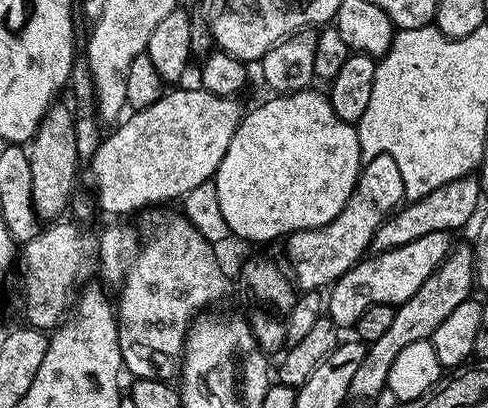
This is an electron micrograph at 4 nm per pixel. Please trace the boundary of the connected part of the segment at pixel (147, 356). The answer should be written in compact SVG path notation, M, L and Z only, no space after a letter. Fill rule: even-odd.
M156 210L156 211L153 211L153 212L156 212L156 213L154 213L154 214L153 214L153 216L152 216L152 221L150 221L150 222L149 222L149 224L148 224L148 237L146 237L146 238L145 238L145 240L144 240L144 245L142 245L142 246L141 246L141 248L140 248L140 253L138 253L138 254L137 254L137 256L136 256L136 257L134 257L134 256L135 256L135 255L133 255L133 256L132 256L132 257L131 257L131 260L132 260L132 259L133 259L133 260L132 260L132 265L130 265L130 266L129 266L129 268L128 268L128 265L127 265L127 267L125 267L125 268L124 268L124 269L123 269L123 272L122 272L122 277L123 277L123 276L124 276L124 285L122 285L122 286L121 286L121 288L120 288L120 304L119 304L119 300L118 300L118 303L117 303L117 304L116 304L116 305L115 305L115 308L114 308L114 311L115 311L115 313L116 313L116 329L117 329L117 330L118 330L118 346L119 346L119 347L120 347L120 353L121 353L121 354L122 354L122 362L123 362L123 363L124 363L124 367L123 367L123 371L124 371L124 372L125 372L125 373L127 373L127 375L128 375L128 372L129 372L129 374L130 374L130 375L129 375L129 377L132 377L132 378L135 378L135 379L137 379L137 380L163 380L163 381L165 381L165 382L172 382L172 381L175 381L175 380L176 380L176 379L177 379L177 376L178 376L178 373L179 373L179 370L180 370L180 365L181 365L181 363L182 363L182 357L183 357L183 354L184 354L184 340L185 340L185 338L187 338L187 336L188 336L188 328L189 328L189 326L190 326L190 325L192 325L192 321L193 321L193 320L195 320L195 319L196 319L196 317L197 317L197 315L198 315L198 309L196 309L196 308L195 308L195 306L194 306L194 305L192 305L192 304L197 304L197 306L198 306L198 307L200 307L200 310L204 310L204 309L207 309L207 308L208 308L208 307L209 307L209 306L212 306L212 305L215 305L215 304L212 304L212 303L214 303L214 302L215 302L215 300L220 300L220 299L222 299L222 298L223 298L223 296L224 296L224 295L226 295L226 294L227 294L227 292L228 292L228 276L227 276L227 274L226 274L226 273L224 273L224 272L223 272L223 270L222 270L222 269L220 269L220 264L219 264L219 262L218 262L218 261L216 261L216 251L217 251L217 249L216 249L216 248L215 248L215 247L213 247L213 245L212 245L212 244L210 244L210 243L209 243L209 242L208 242L208 240L207 240L207 239L206 239L206 238L204 238L204 237L203 237L203 236L202 236L202 234L200 234L200 233L199 233L199 232L198 232L198 230L197 230L197 229L196 229L196 228L195 228L195 227L194 227L194 225L192 225L192 224L191 224L191 222L189 222L189 220L188 220L188 219L187 219L187 217L186 217L186 216L185 216L185 215L183 215L183 214L181 214L181 213L180 213L180 212L179 212L179 211L176 211L176 212L177 212L177 213L176 213L176 212L164 212L164 211L168 211L168 210ZM180 296L188 296L188 300L189 300L189 302L190 302L190 303L192 303L192 304L180 304Z

